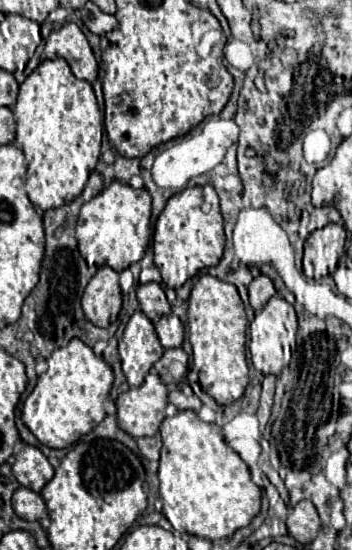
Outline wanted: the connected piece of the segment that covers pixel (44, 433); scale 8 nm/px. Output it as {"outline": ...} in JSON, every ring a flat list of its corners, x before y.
{"outline":[[79,338,57,348,47,358,47,366,47,372,39,376,33,392,23,402,21,420,43,446,69,448,105,418,103,402,113,384,113,370]]}

